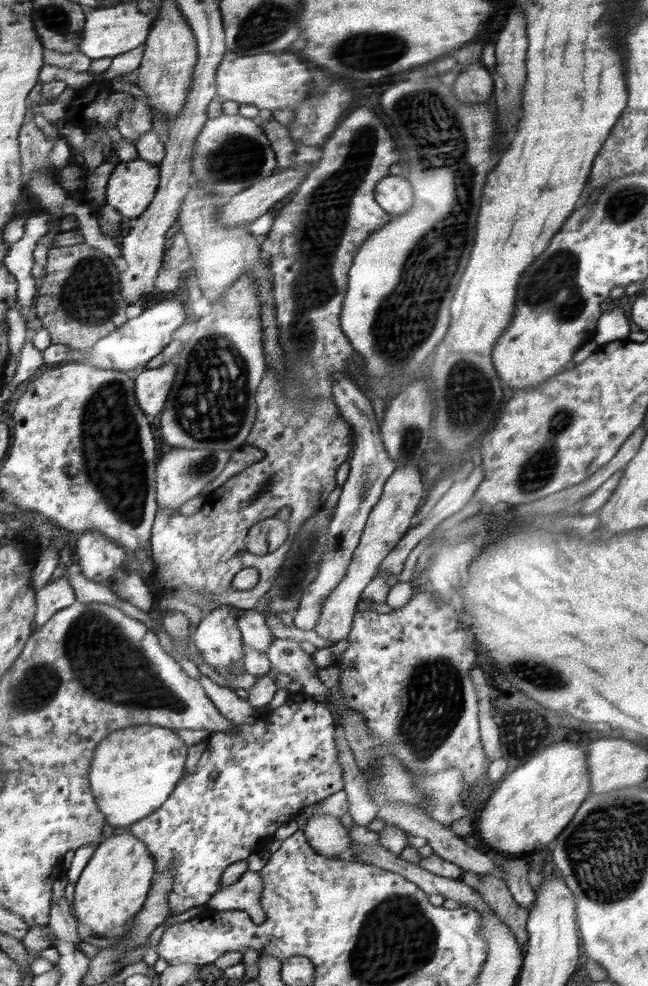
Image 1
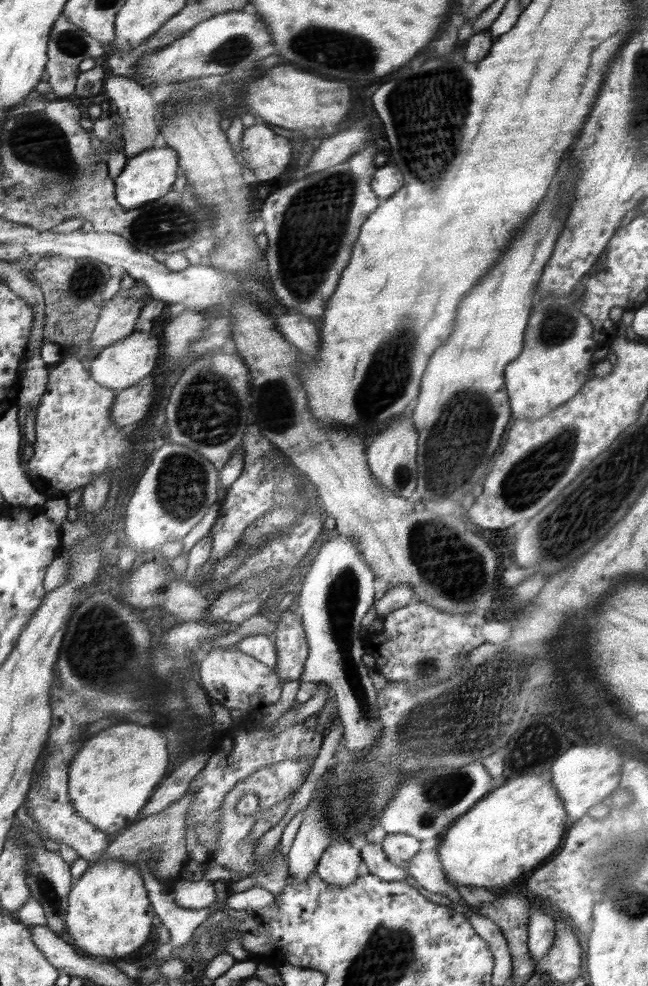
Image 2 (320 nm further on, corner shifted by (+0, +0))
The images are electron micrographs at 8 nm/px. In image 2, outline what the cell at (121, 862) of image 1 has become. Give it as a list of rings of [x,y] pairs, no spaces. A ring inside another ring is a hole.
[[[107,858],[90,865],[80,880],[71,887],[65,925],[71,944],[92,956],[122,960],[122,956],[136,952],[152,930],[154,910],[148,902],[148,894],[140,869],[125,860]]]

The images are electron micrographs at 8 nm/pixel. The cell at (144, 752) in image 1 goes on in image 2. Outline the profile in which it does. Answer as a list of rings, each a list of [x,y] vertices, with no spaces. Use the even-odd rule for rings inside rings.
[[[118,724],[112,728],[106,728],[98,732],[84,742],[76,758],[70,766],[70,793],[69,797],[76,814],[91,822],[94,826],[108,834],[118,832],[126,826],[126,822],[133,824],[132,820],[140,814],[144,804],[148,802],[152,790],[156,784],[164,778],[168,772],[171,760],[168,758],[166,736],[162,736],[162,730],[150,728],[150,726],[138,726],[138,724]]]

